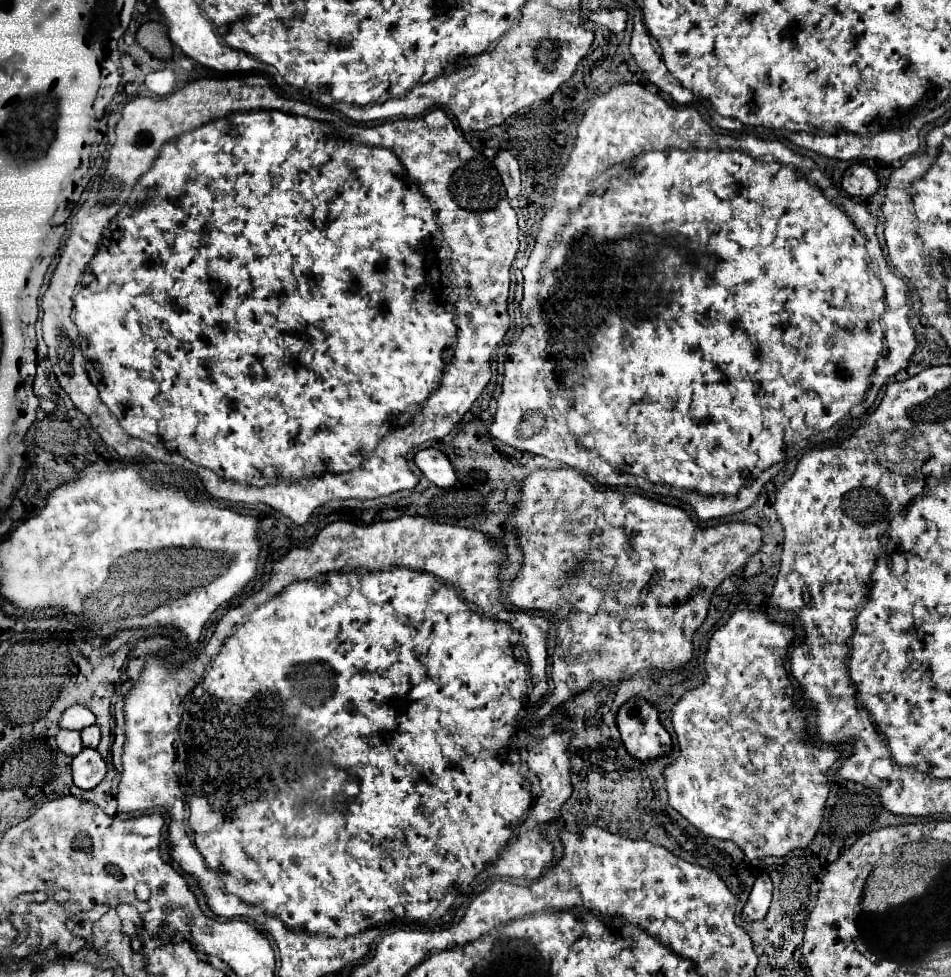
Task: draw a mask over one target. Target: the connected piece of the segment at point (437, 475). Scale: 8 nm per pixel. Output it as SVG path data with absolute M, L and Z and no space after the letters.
M424 448L424 450L416 452L414 462L422 470L422 474L436 486L440 486L440 488L454 486L456 470L444 452L440 452L436 448Z

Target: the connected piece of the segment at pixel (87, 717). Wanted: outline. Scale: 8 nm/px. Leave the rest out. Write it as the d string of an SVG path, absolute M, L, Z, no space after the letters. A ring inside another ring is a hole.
M70 706L60 720L60 728L68 728L68 730L82 730L96 724L96 716L86 708L86 706Z

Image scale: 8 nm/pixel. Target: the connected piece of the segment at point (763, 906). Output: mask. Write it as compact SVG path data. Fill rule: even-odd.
M760 874L752 886L750 898L742 910L744 918L748 920L764 920L768 906L772 900L772 880L768 874Z

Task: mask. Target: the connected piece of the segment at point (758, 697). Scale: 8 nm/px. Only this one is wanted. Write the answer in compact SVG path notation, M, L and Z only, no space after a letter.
M742 600L738 604L736 612L728 618L728 622L722 628L718 628L708 642L708 652L704 658L704 670L706 670L704 684L684 692L684 696L672 706L672 724L674 724L674 732L678 738L680 756L664 768L668 804L678 814L682 814L692 826L696 826L702 834L734 842L746 854L746 860L756 860L756 858L764 858L764 856L786 856L790 850L806 848L814 840L814 836L820 832L820 824L824 818L824 806L826 806L826 798L830 792L828 772L830 772L832 764L840 758L840 750L836 750L832 746L816 748L816 746L812 746L810 740L806 740L806 714L794 702L794 686L784 668L786 652L794 638L796 638L796 632L794 632L792 624L780 624L780 622L768 620L764 612L750 610L748 602Z

